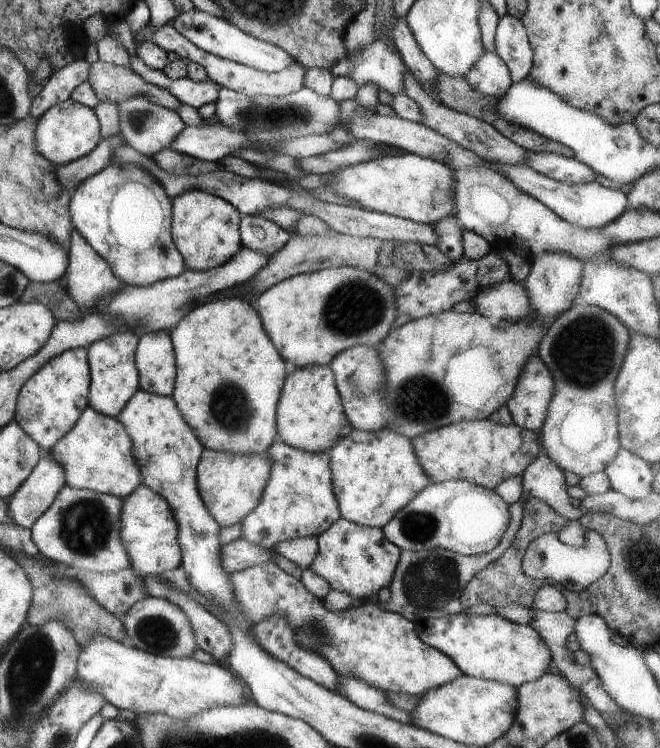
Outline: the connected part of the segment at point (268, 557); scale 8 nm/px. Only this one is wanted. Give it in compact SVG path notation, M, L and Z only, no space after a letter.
M239 538L224 544L220 548L222 554L222 564L228 574L244 570L250 566L256 566L260 562L273 562L274 552L268 548L262 548L254 542L248 542L244 538Z

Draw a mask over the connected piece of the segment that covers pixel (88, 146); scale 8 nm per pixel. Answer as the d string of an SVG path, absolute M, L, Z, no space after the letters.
M71 98L58 102L48 108L36 122L36 152L42 154L54 166L62 166L74 162L90 154L103 138L100 136L100 121L93 108L88 108Z

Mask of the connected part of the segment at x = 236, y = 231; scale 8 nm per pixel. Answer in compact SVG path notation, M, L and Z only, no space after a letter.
M188 190L171 199L171 233L185 265L192 270L210 270L228 262L242 248L240 222L243 214L223 198L212 196L204 190Z

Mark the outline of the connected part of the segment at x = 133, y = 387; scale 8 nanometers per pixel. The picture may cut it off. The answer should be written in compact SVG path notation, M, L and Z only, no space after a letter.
M126 330L100 338L88 346L88 364L91 372L89 406L96 412L117 418L122 408L140 389L136 360L138 341L137 334Z

